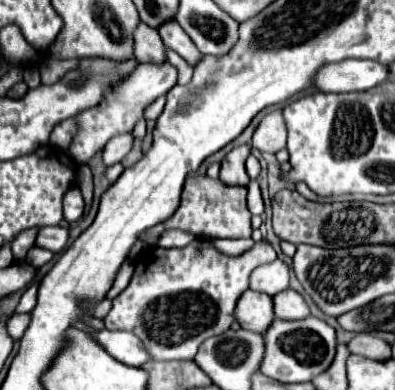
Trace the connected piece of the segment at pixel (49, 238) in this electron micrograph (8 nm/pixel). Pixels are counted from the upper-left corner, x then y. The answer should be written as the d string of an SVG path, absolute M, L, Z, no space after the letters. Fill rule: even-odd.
M47 226L47 228L39 228L37 238L35 238L35 246L51 250L53 254L57 254L57 252L61 252L65 248L67 238L69 238L69 232L65 228Z

